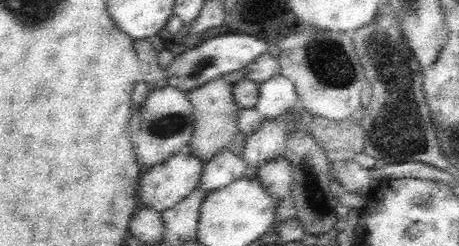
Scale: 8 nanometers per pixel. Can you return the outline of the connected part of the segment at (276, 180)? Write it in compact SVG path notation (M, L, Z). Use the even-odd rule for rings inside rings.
M286 156L265 161L257 167L255 175L266 191L270 192L278 201L291 195L292 166Z

